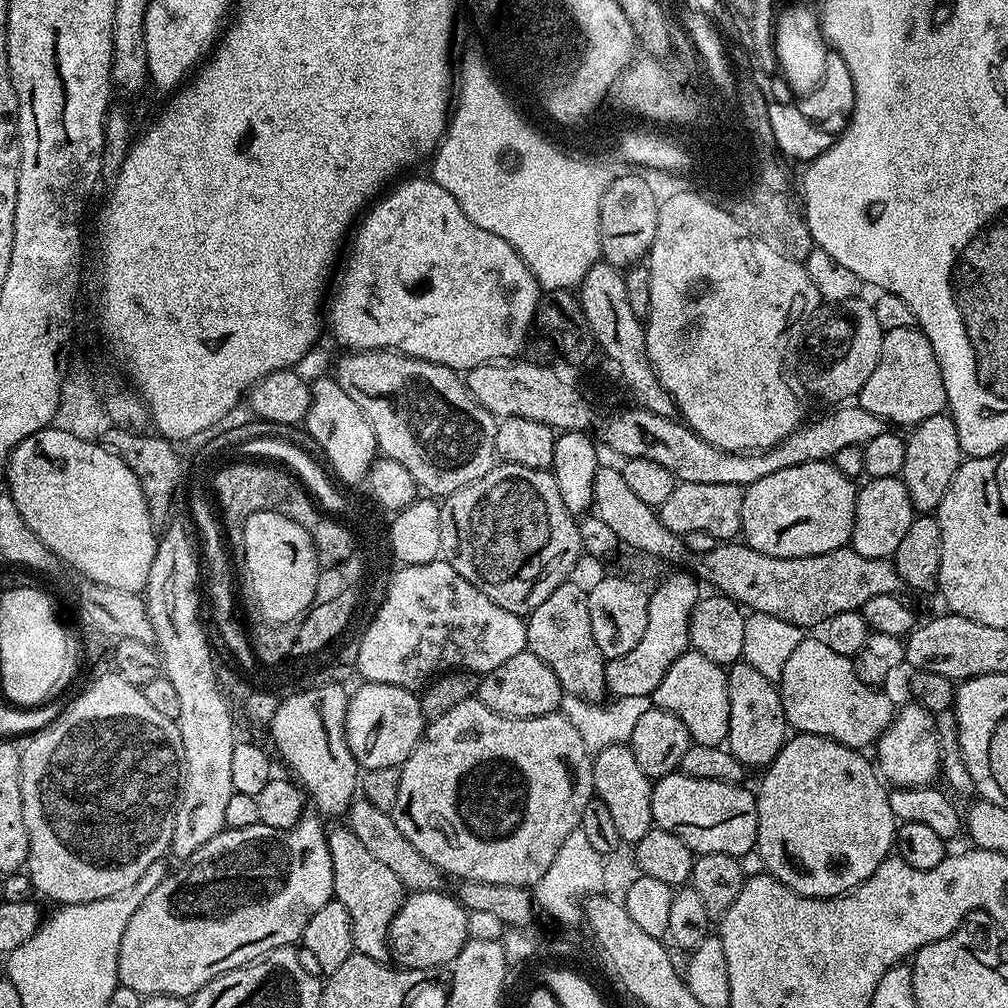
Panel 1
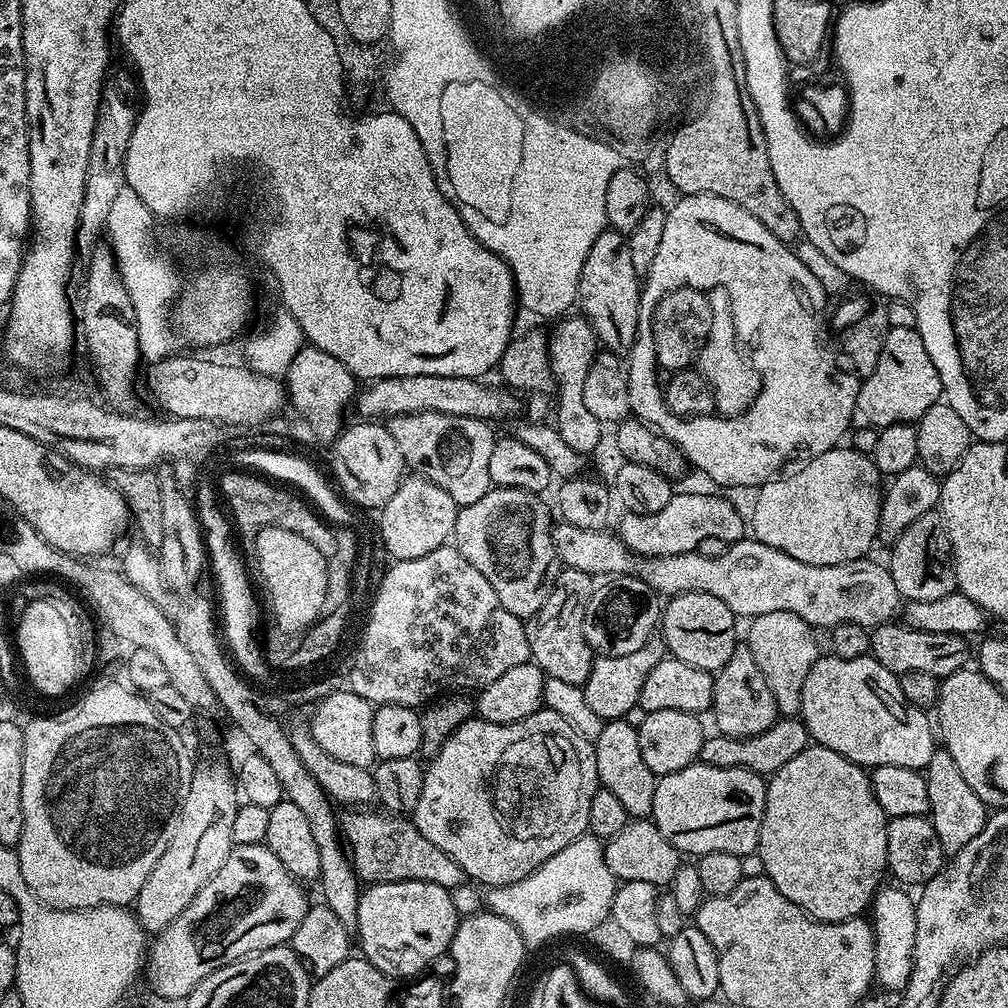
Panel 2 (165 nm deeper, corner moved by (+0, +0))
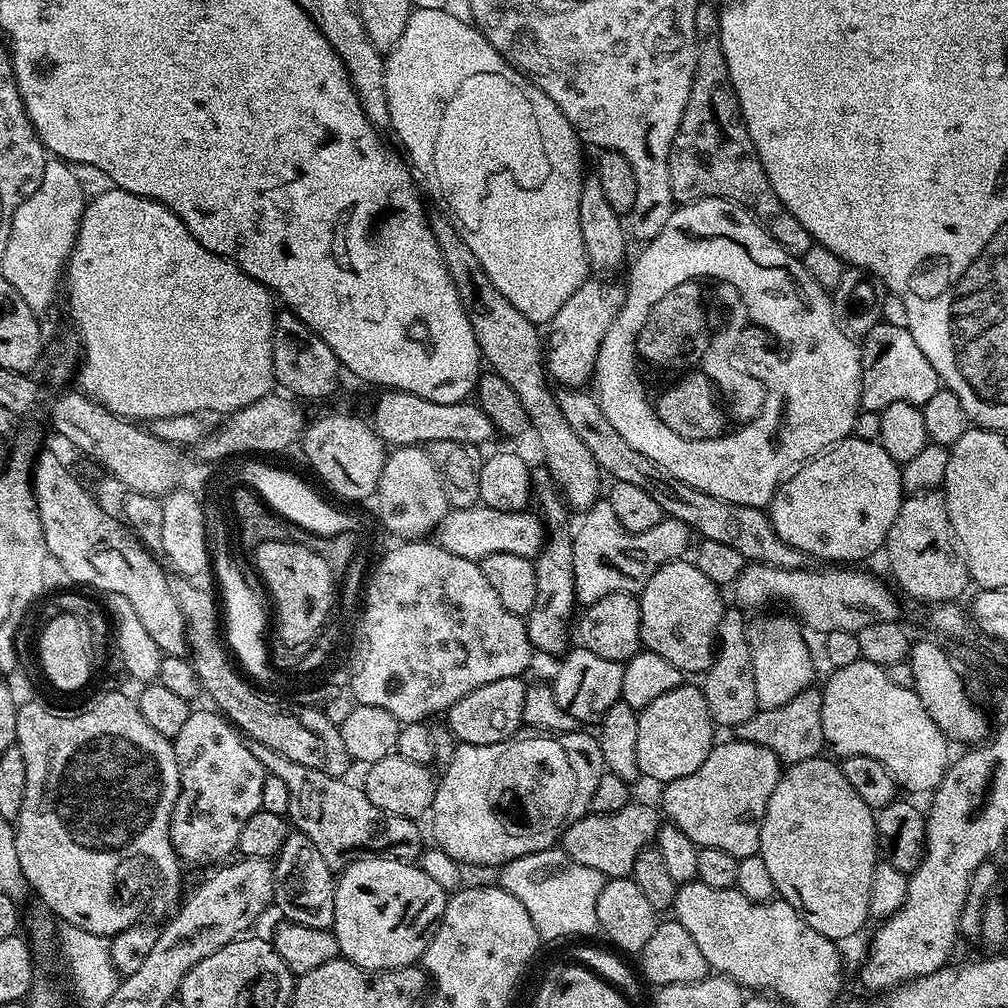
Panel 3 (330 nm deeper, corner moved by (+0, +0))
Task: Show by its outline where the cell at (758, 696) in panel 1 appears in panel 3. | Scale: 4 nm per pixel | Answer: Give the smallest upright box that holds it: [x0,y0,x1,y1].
[702,607,759,730]

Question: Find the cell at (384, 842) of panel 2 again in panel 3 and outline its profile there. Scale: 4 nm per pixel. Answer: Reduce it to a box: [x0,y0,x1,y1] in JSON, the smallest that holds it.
[248,741,426,870]

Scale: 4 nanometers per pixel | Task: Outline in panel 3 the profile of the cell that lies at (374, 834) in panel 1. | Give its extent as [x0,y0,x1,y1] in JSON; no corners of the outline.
[179,588,350,777]

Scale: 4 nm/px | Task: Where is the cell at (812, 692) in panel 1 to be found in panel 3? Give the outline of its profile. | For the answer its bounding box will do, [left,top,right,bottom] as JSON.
[822,659,950,793]

